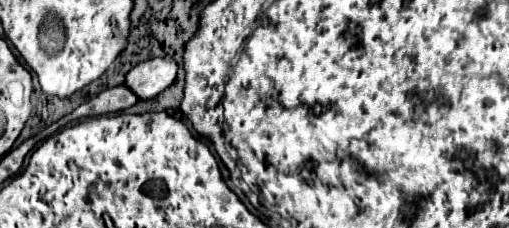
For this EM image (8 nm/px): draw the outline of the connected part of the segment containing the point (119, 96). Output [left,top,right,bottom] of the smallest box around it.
[61,86,137,126]

